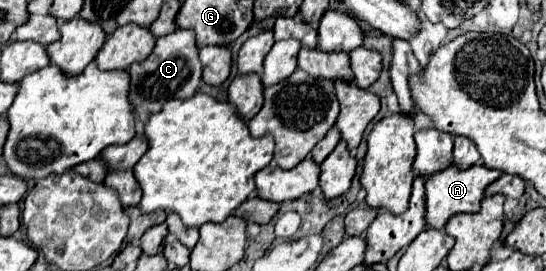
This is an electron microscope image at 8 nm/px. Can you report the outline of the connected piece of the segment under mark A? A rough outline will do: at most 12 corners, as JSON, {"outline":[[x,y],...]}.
{"outline":[[457,164],[425,184],[427,226],[477,212],[503,172]]}

